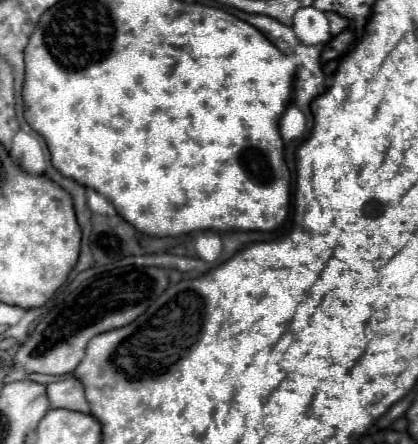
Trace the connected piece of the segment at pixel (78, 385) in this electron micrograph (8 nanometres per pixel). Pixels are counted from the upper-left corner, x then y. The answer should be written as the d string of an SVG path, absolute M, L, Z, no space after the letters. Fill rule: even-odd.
M76 376L50 382L46 386L46 392L48 392L52 408L70 408L70 410L80 410L80 412L90 412L84 384Z

